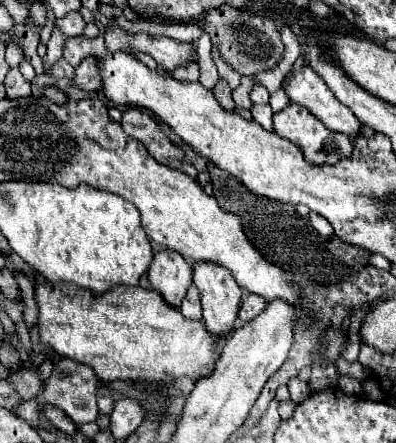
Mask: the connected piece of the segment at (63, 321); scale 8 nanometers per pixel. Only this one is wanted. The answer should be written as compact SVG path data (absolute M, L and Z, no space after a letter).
M38 283L36 301L40 309L38 329L42 345L50 345L56 353L92 367L94 373L104 381L144 379L148 383L172 383L182 377L200 381L214 371L214 365L220 357L218 345L222 339L210 333L202 321L190 321L182 317L182 313L168 305L154 289L114 287L104 295L96 295L70 283Z

